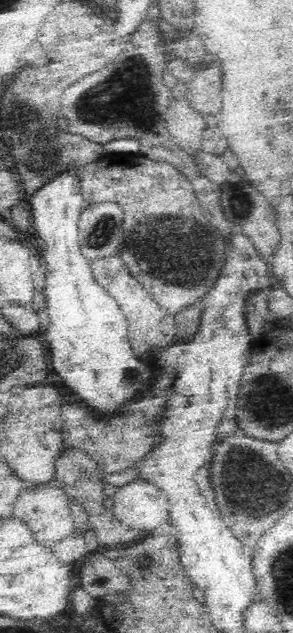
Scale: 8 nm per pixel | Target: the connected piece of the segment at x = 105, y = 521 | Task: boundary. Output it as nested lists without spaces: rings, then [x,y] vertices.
[[[103,516],[103,518],[91,518],[89,529],[93,530],[99,545],[111,546],[111,544],[123,544],[141,539],[142,530],[130,528],[115,520],[115,516]]]

